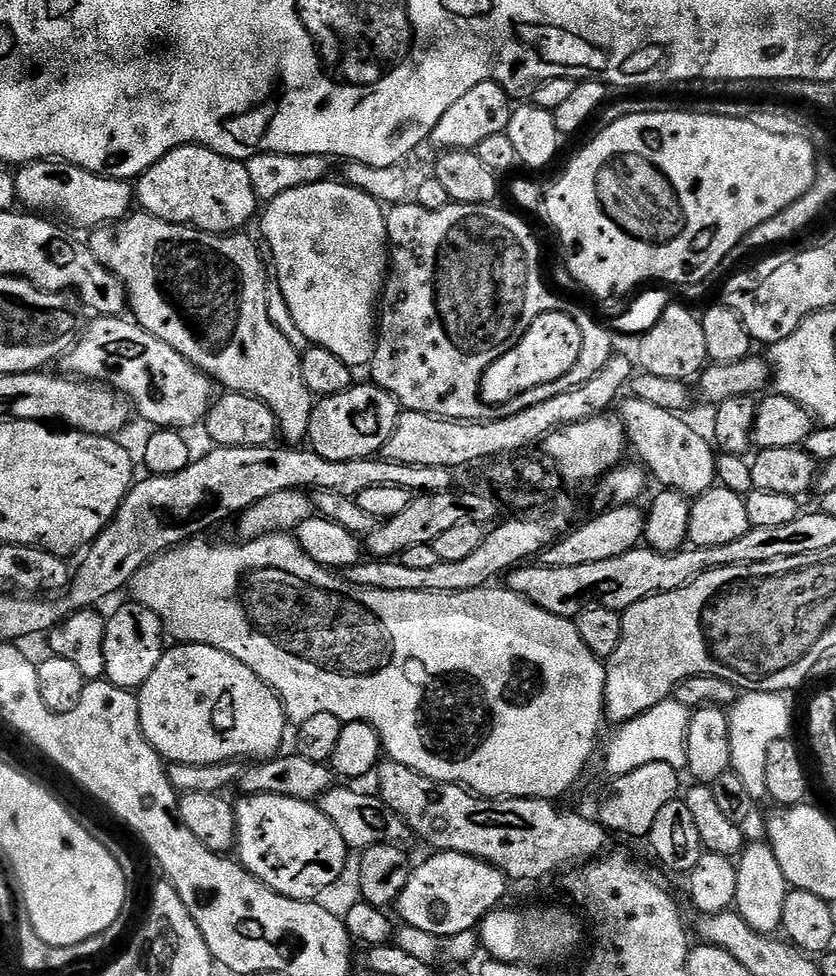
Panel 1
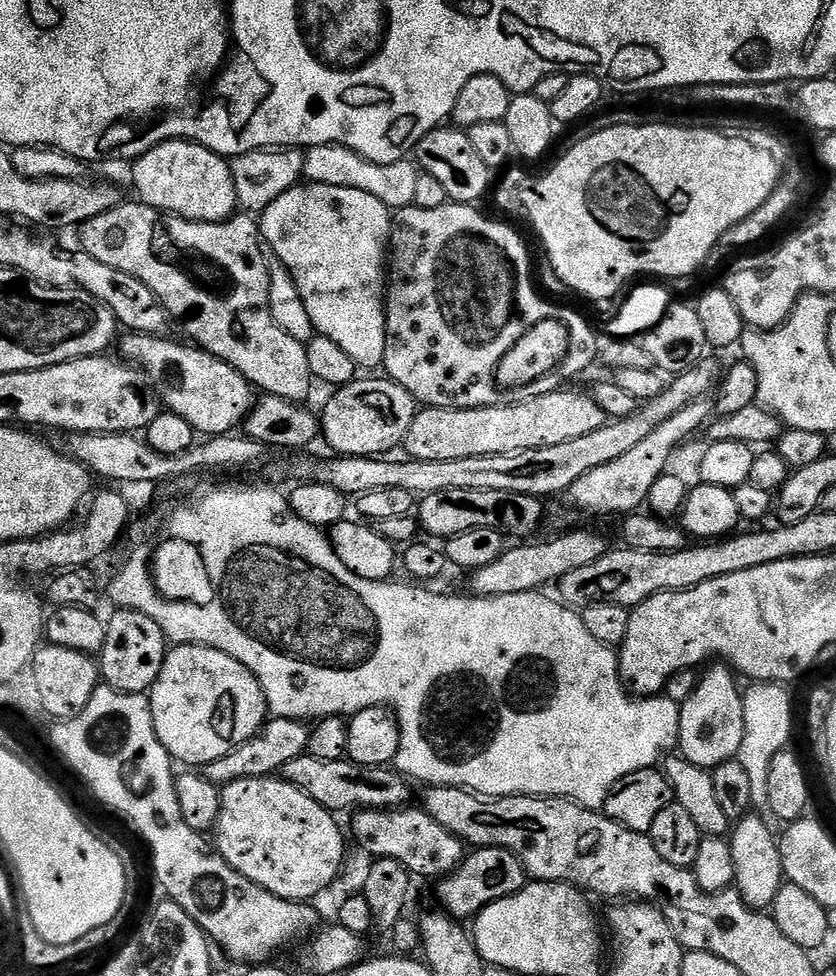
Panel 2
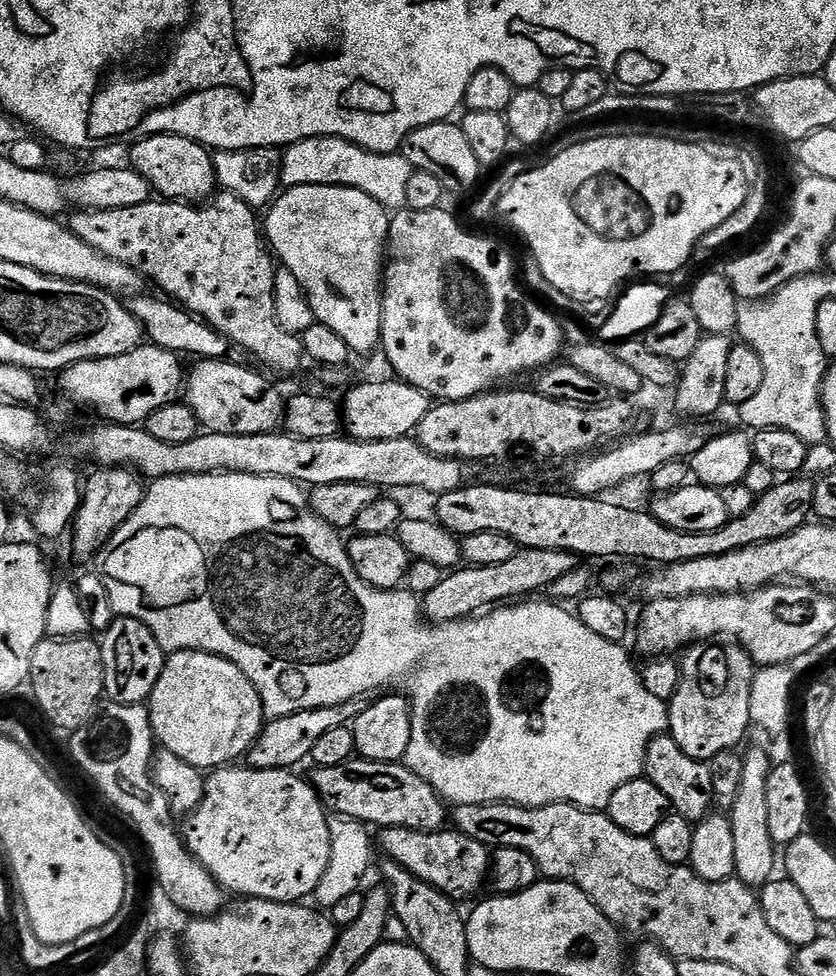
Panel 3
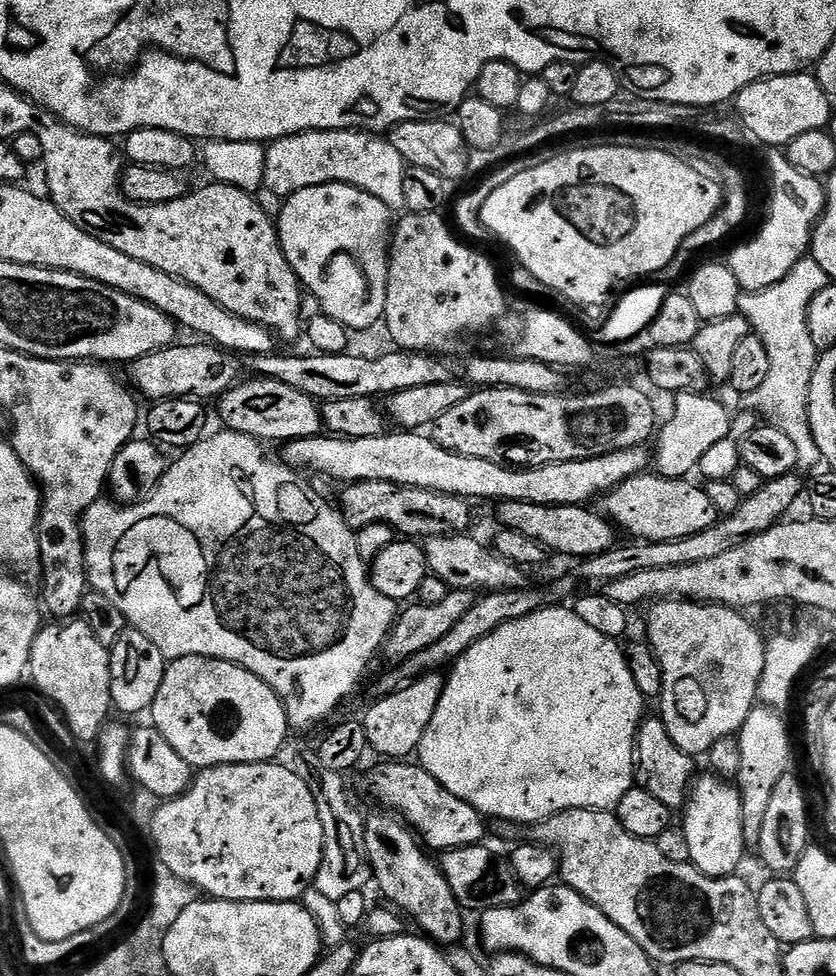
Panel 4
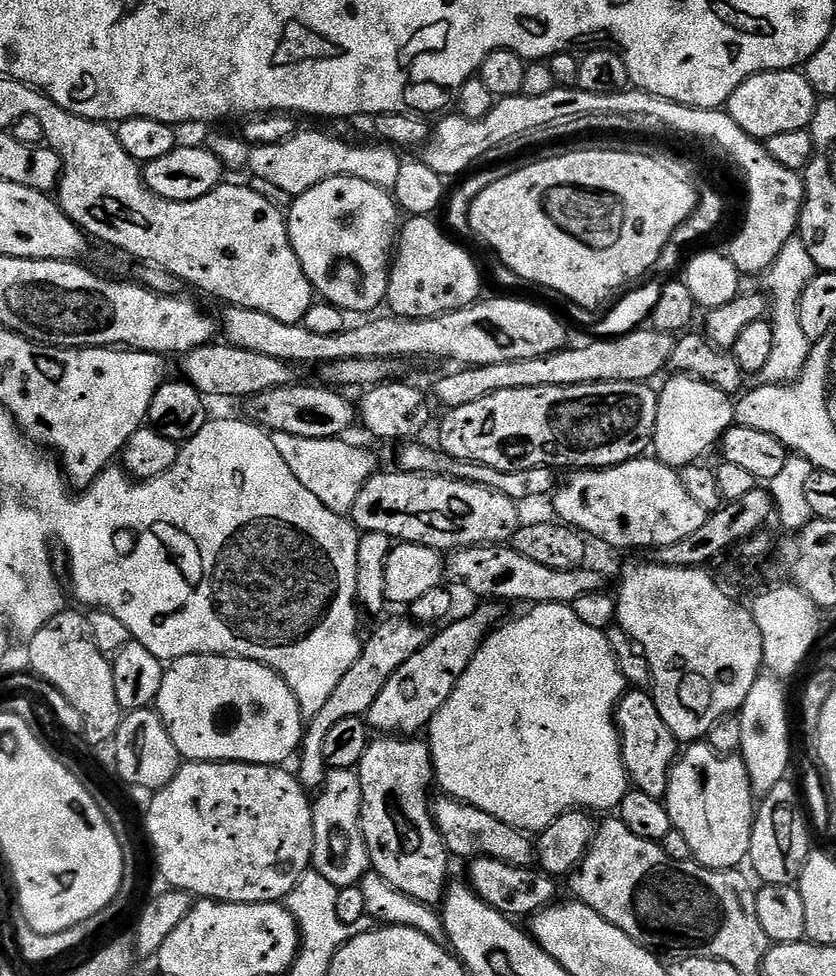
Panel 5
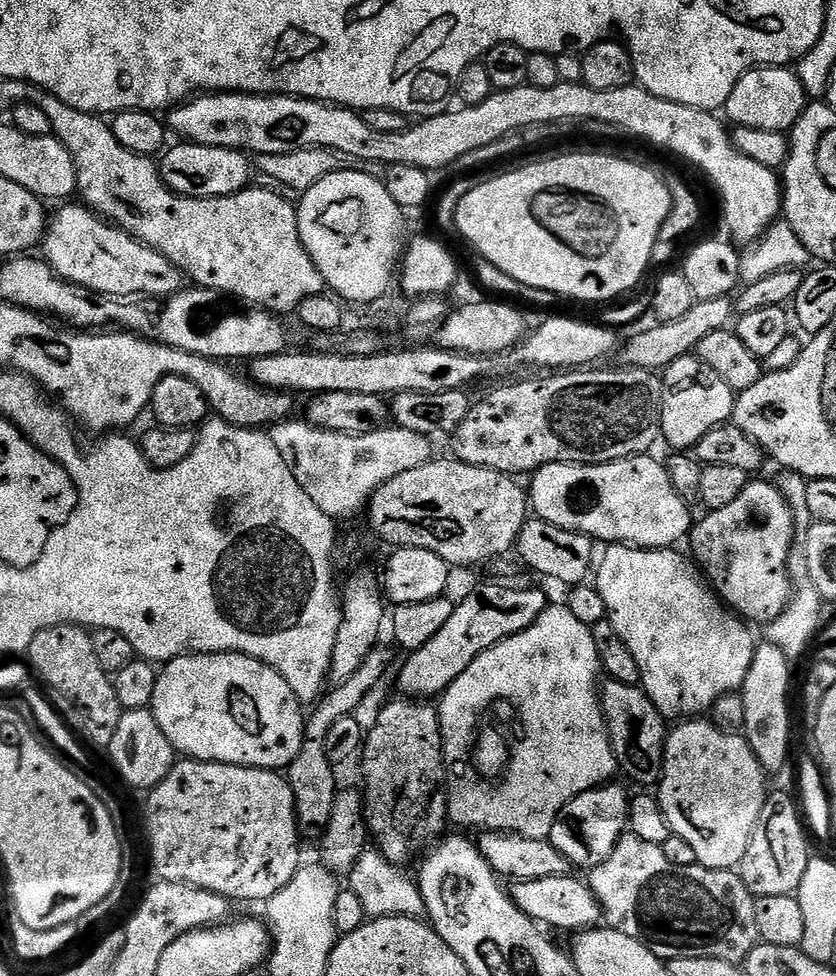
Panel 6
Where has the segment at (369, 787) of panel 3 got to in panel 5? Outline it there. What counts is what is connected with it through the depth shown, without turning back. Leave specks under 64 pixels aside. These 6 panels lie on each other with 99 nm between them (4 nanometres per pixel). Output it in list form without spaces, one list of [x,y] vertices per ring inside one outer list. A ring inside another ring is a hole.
[[[440,794],[437,797],[432,800],[432,817],[442,834],[444,845],[453,857],[461,856],[465,862],[471,862],[478,856],[485,856],[519,868],[529,867],[533,863],[533,841],[519,828],[494,818],[494,814],[486,814],[486,810],[463,804],[461,800],[455,800],[452,796]]]

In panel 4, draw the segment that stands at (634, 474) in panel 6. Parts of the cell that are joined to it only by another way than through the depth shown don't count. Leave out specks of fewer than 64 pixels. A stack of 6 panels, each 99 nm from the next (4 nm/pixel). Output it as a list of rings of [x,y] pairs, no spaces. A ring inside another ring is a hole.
[[[641,474],[622,482],[603,497],[603,511],[613,525],[628,531],[637,540],[677,540],[690,534],[698,534],[716,523],[718,517],[714,502],[706,498],[698,483],[688,484],[687,479],[667,480],[659,474]]]

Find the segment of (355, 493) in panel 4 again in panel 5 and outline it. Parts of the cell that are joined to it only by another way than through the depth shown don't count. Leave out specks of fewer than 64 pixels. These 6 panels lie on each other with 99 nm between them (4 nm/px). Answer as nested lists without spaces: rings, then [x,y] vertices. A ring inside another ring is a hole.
[[[377,471],[372,475],[353,504],[350,519],[361,533],[377,532],[391,536],[393,541],[405,544],[421,544],[437,550],[455,550],[473,548],[479,544],[503,545],[511,541],[512,535],[522,523],[517,501],[506,494],[496,492],[481,484],[472,484],[468,480],[455,480],[453,476],[425,474],[423,472]]]

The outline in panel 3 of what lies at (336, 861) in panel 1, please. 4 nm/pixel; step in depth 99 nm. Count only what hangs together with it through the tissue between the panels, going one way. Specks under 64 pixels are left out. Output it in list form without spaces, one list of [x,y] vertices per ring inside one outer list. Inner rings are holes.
[[[221,766],[207,777],[208,785],[206,794],[202,802],[192,811],[192,815],[187,817],[182,824],[182,835],[184,843],[188,845],[190,851],[210,870],[210,874],[217,880],[221,886],[229,893],[237,892],[240,898],[251,898],[254,900],[273,900],[279,904],[295,904],[304,902],[315,893],[316,887],[322,881],[327,872],[327,866],[331,858],[331,832],[329,824],[329,813],[326,811],[324,802],[316,793],[315,788],[307,779],[304,780],[292,770],[279,768],[278,770],[258,770],[247,766]]]

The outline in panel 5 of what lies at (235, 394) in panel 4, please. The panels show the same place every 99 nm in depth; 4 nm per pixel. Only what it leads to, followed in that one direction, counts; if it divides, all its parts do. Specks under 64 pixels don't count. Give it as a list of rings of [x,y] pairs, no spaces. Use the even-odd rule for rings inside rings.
[[[293,382],[286,388],[275,388],[274,390],[266,390],[257,396],[247,397],[246,404],[248,404],[248,412],[246,412],[247,419],[254,424],[259,424],[261,428],[267,430],[269,433],[285,432],[301,436],[308,439],[330,439],[340,438],[345,435],[344,431],[358,420],[358,412],[352,404],[341,394],[335,387],[317,386],[318,388],[311,388],[308,384],[299,384]]]

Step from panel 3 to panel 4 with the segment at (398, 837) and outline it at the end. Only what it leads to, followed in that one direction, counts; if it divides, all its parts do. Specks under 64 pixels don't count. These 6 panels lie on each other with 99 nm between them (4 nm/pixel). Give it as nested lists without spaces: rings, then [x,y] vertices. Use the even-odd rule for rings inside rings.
[[[481,842],[470,846],[462,846],[461,848],[452,848],[449,852],[439,853],[438,856],[442,874],[446,878],[446,882],[450,882],[450,890],[454,890],[454,898],[460,903],[461,909],[467,910],[469,913],[472,911],[476,912],[475,914],[482,914],[486,910],[514,906],[520,904],[526,895],[526,889],[516,876],[509,857],[507,855],[499,856],[494,849],[487,848],[486,845],[487,843]]]

